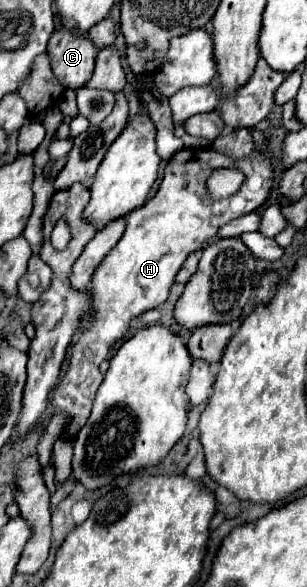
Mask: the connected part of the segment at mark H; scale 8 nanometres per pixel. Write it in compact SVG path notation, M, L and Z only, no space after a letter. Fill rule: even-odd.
M183 148L167 162L163 182L157 194L141 208L127 214L127 224L121 240L103 258L91 278L89 292L95 322L73 342L69 368L51 398L55 414L65 414L67 418L63 430L69 440L77 436L77 432L85 426L89 418L93 396L103 380L99 364L109 356L111 346L127 336L131 320L163 304L185 258L193 250L205 248L223 224L257 210L269 196L271 186L273 168L265 152L255 152L253 158L233 160L211 148ZM223 164L235 164L235 168L245 174L245 180L233 196L223 200L211 200L205 192L205 184L209 180L209 174L223 168Z

